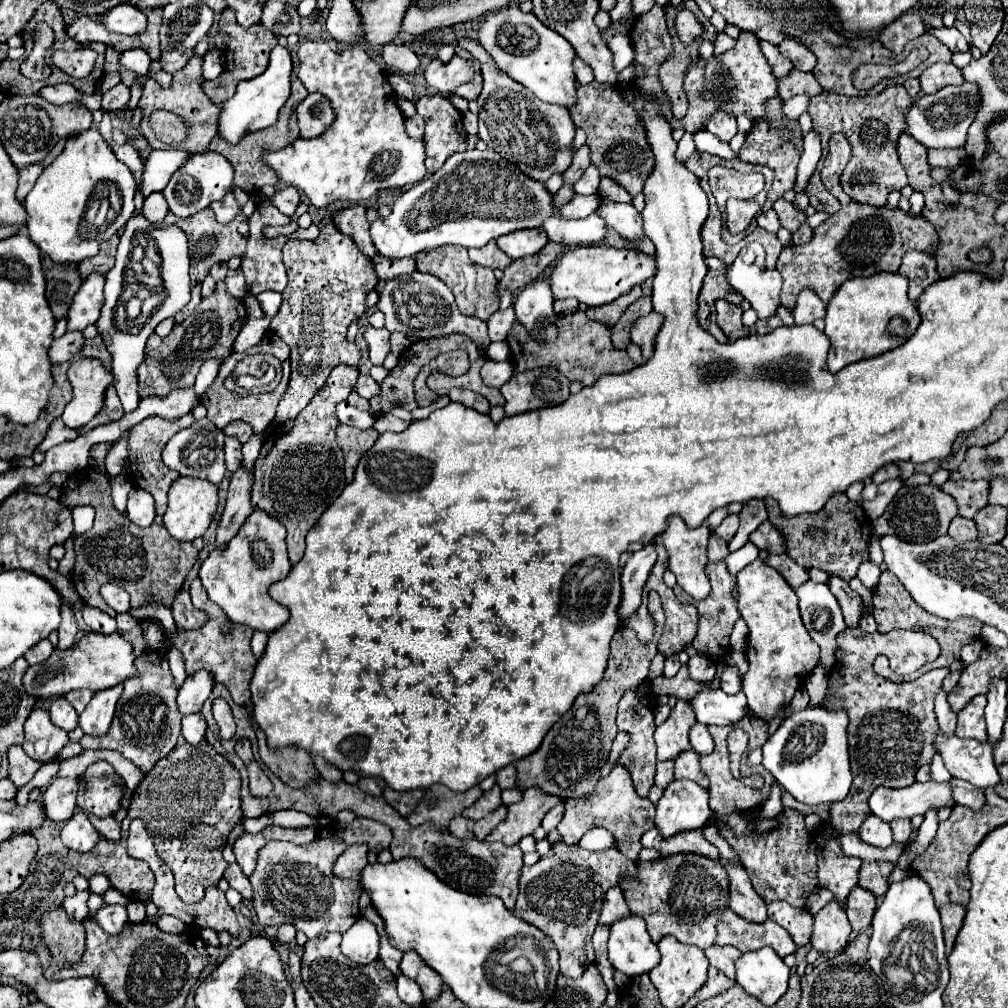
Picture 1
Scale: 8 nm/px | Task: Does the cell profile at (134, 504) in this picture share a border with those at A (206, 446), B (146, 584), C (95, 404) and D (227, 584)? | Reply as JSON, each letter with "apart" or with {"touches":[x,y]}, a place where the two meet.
{"A":"apart","B":{"touches":[132,521]},"C":"apart","D":"apart"}

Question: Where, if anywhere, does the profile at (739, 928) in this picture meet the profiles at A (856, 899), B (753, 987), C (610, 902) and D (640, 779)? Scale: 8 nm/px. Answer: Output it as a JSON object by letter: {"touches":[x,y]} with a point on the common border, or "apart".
{"A":"apart","B":{"touches":[769,947]},"C":"apart","D":"apart"}

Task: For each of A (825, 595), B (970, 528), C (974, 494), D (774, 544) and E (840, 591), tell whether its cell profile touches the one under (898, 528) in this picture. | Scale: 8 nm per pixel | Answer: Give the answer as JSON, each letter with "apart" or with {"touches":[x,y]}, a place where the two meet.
{"A":"apart","B":{"touches":[949,523]},"C":{"touches":[953,497]},"D":"apart","E":"apart"}

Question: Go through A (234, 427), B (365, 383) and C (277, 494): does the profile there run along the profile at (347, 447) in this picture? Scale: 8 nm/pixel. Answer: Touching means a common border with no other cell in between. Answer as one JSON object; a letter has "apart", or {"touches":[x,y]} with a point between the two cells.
{"A":"apart","B":"apart","C":{"touches":[341,453]}}

